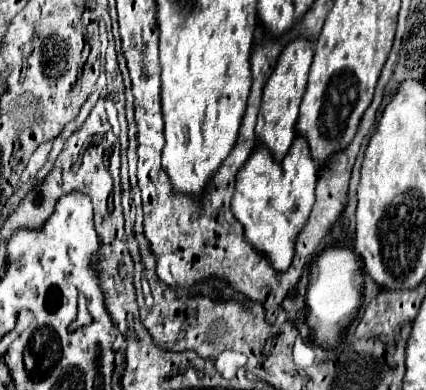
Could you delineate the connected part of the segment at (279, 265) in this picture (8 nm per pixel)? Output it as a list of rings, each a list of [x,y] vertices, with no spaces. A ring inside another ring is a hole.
[[[302,136],[294,140],[280,164],[264,146],[256,146],[252,156],[238,172],[236,190],[232,196],[232,212],[244,228],[246,242],[268,260],[274,272],[286,272],[292,264],[296,236],[302,232],[314,206],[316,180],[318,164],[310,158],[308,142]]]

